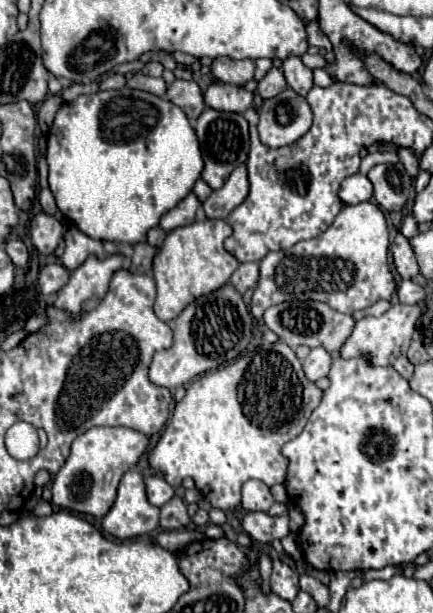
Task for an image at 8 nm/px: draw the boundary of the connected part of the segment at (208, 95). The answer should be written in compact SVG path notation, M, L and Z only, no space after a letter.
M210 84L210 88L204 92L204 102L214 110L244 112L252 106L252 92L230 84Z

